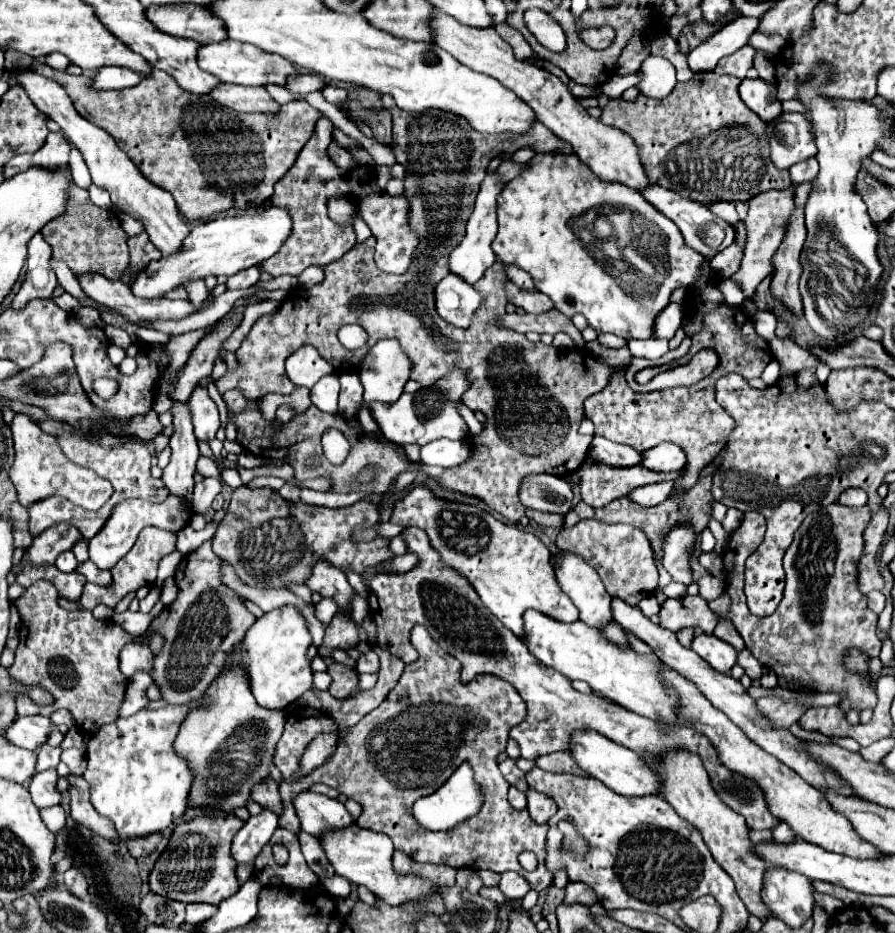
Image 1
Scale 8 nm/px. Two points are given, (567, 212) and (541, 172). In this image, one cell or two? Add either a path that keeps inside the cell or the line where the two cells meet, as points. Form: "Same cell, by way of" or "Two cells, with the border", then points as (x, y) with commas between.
Same cell, by way of (553, 192)

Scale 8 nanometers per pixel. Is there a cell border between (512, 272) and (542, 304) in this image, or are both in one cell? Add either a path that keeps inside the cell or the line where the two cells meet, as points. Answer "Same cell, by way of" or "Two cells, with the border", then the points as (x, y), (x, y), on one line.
Two cells, with the border (508, 280), (511, 280), (513, 283), (515, 283), (517, 287), (525, 289), (525, 291), (536, 290)

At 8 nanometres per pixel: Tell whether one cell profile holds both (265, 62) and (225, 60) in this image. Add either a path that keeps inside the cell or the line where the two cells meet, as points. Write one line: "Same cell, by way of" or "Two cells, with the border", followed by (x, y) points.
Same cell, by way of (245, 63)

